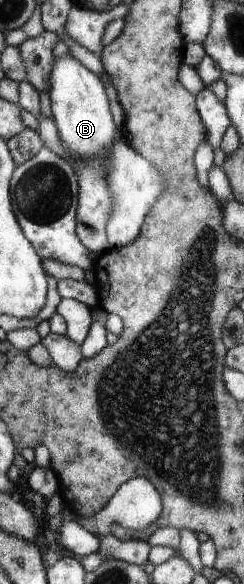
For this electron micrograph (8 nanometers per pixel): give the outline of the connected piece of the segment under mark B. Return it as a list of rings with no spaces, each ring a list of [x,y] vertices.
[[[70,54],[53,57],[48,75],[48,94],[53,117],[60,139],[76,159],[72,168],[78,180],[78,205],[75,217],[76,237],[83,247],[100,256],[109,249],[105,225],[108,219],[110,198],[102,175],[104,151],[113,140],[123,141],[121,128],[115,127],[109,112],[109,103],[100,77],[87,70]]]

